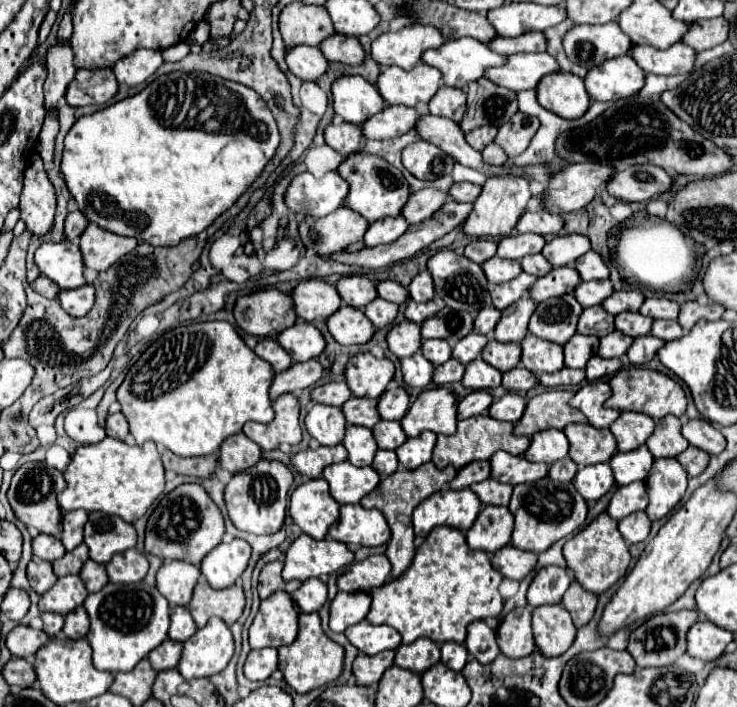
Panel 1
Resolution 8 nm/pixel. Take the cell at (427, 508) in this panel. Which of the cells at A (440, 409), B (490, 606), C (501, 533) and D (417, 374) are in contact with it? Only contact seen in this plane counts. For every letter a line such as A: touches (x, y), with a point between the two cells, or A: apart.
A: apart
B: touches (446, 526)
C: touches (475, 519)
D: apart

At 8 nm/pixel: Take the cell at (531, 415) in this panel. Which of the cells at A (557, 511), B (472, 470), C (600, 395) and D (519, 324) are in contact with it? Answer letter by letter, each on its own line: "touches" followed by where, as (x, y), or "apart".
A: apart
B: apart
C: touches (577, 409)
D: apart

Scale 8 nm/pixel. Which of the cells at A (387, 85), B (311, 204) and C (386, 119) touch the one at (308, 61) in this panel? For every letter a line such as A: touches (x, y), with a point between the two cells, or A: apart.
A: apart
B: apart
C: apart

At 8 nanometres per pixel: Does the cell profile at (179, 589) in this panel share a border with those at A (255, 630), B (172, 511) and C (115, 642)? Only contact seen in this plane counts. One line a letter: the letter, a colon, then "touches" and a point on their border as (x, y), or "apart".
A: apart
B: touches (182, 560)
C: touches (162, 595)

